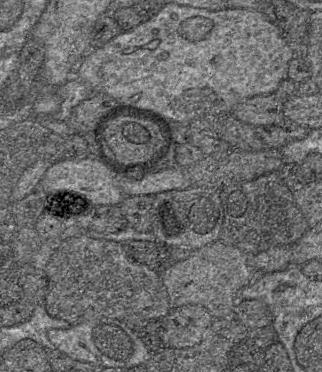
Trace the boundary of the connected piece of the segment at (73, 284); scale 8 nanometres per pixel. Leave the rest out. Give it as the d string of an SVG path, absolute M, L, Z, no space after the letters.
M86 234L64 240L55 250L44 268L48 278L48 291L44 306L52 318L76 325L95 319L123 321L130 315L139 315L147 321L160 321L171 312L168 293L159 273L130 260L119 243L93 239Z

